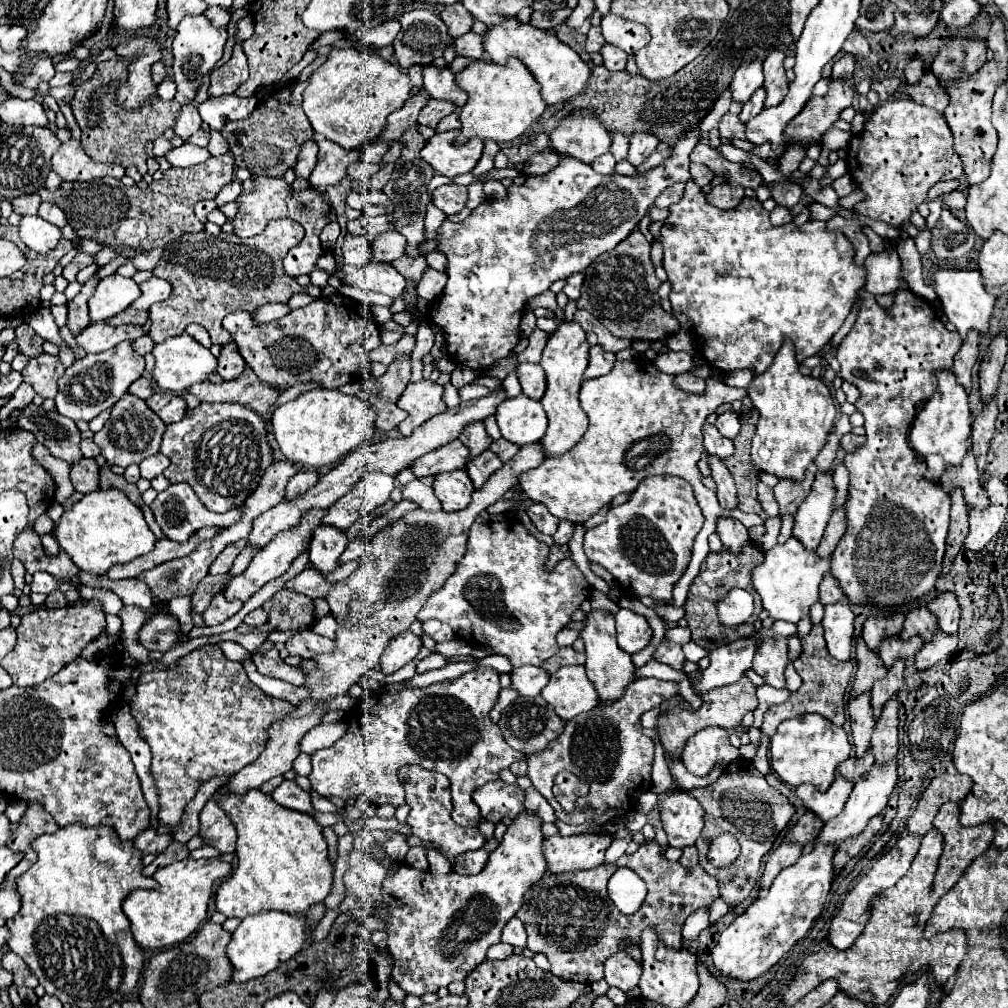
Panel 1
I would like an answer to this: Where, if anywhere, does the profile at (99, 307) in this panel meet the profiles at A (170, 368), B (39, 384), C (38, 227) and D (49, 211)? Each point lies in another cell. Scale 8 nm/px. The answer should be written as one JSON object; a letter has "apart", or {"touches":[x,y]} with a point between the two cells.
{"A":"apart","B":"apart","C":"apart","D":"apart"}

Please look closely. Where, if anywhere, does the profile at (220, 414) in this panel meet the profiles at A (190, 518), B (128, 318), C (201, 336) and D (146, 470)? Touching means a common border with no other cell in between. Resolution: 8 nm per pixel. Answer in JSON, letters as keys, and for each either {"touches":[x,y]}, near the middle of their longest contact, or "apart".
{"A":{"touches":[195,494]},"B":"apart","C":"apart","D":{"touches":[169,460]}}

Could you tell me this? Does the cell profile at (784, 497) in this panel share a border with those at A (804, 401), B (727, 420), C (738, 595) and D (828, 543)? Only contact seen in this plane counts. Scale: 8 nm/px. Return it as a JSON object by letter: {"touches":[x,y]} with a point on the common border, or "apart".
{"A":{"touches":[800,480]},"B":"apart","C":"apart","D":"apart"}

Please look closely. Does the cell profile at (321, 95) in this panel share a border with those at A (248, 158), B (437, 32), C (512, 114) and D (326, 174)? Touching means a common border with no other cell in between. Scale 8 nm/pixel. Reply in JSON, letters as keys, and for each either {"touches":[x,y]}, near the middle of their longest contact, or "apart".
{"A":{"touches":[303,109]},"B":{"touches":[399,65]},"C":"apart","D":{"touches":[336,142]}}

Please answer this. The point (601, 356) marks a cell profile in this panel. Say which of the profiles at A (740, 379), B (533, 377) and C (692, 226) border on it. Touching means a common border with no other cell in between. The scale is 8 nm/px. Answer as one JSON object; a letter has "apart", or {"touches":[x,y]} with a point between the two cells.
{"A":"apart","B":"apart","C":"apart"}

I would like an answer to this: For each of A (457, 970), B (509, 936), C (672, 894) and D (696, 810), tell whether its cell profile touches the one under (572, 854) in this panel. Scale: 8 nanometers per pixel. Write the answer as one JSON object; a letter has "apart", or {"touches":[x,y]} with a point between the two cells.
{"A":{"touches":[543,855]},"B":"apart","C":{"touches":[575,871]},"D":"apart"}

